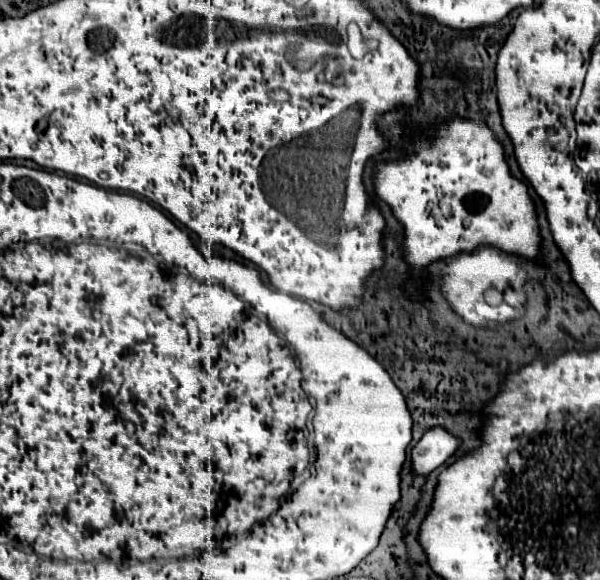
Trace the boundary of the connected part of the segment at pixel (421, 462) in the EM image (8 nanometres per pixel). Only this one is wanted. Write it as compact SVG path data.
M444 428L428 430L422 440L412 448L412 472L426 476L442 466L458 448L458 440Z

